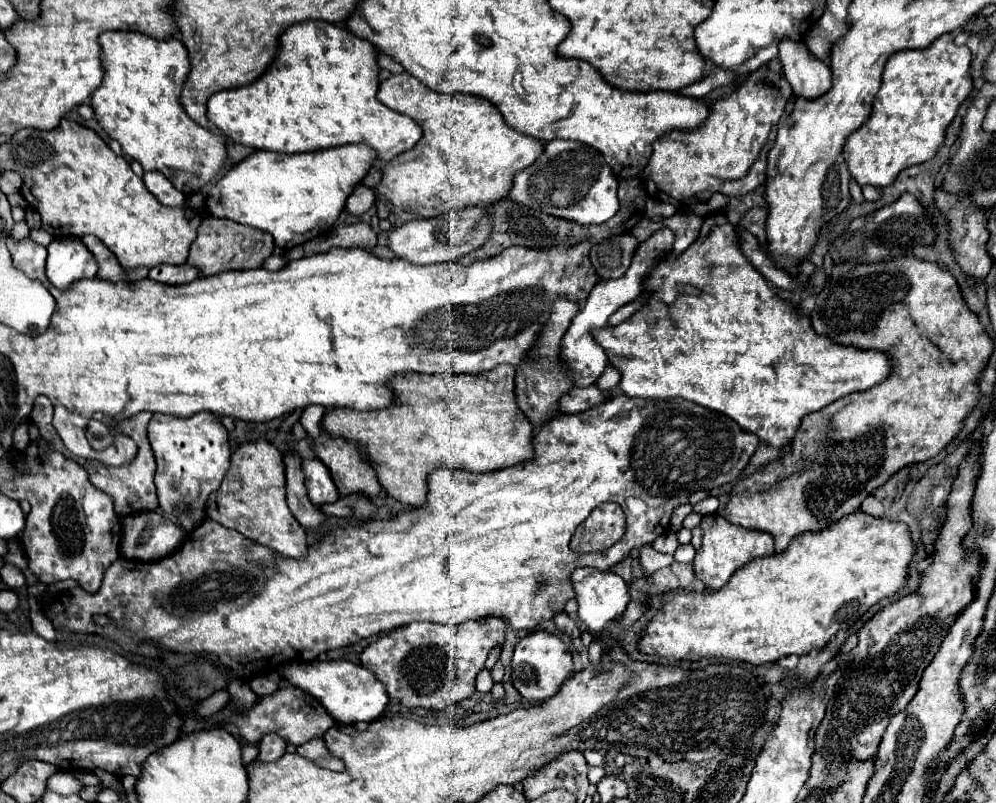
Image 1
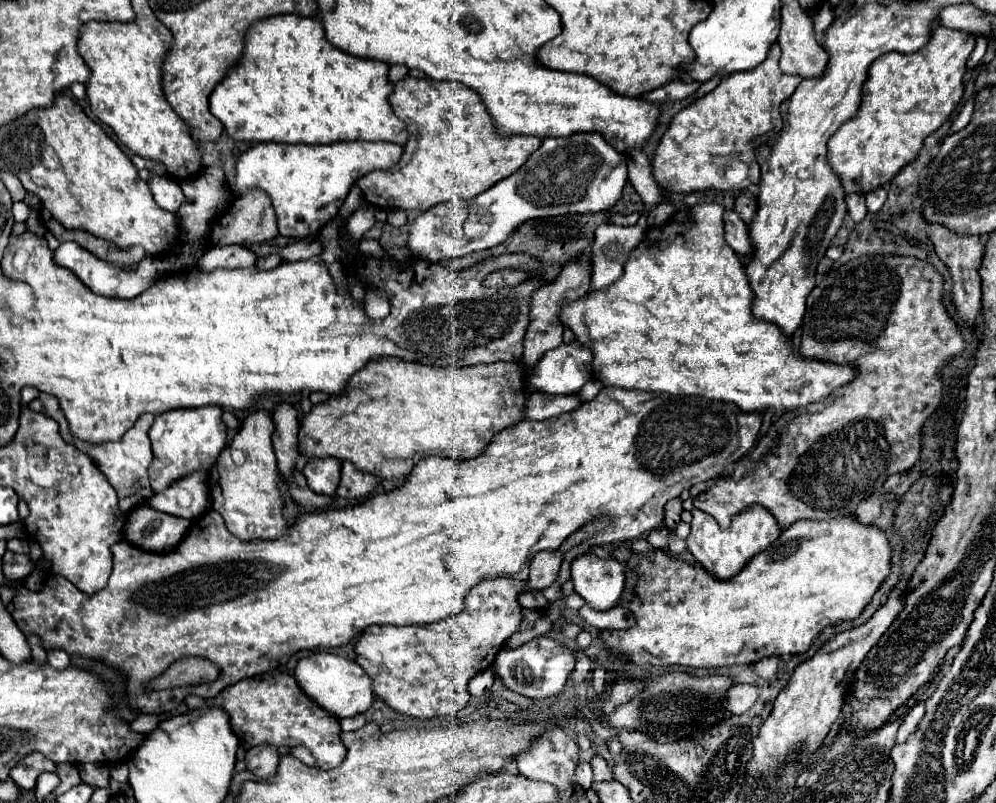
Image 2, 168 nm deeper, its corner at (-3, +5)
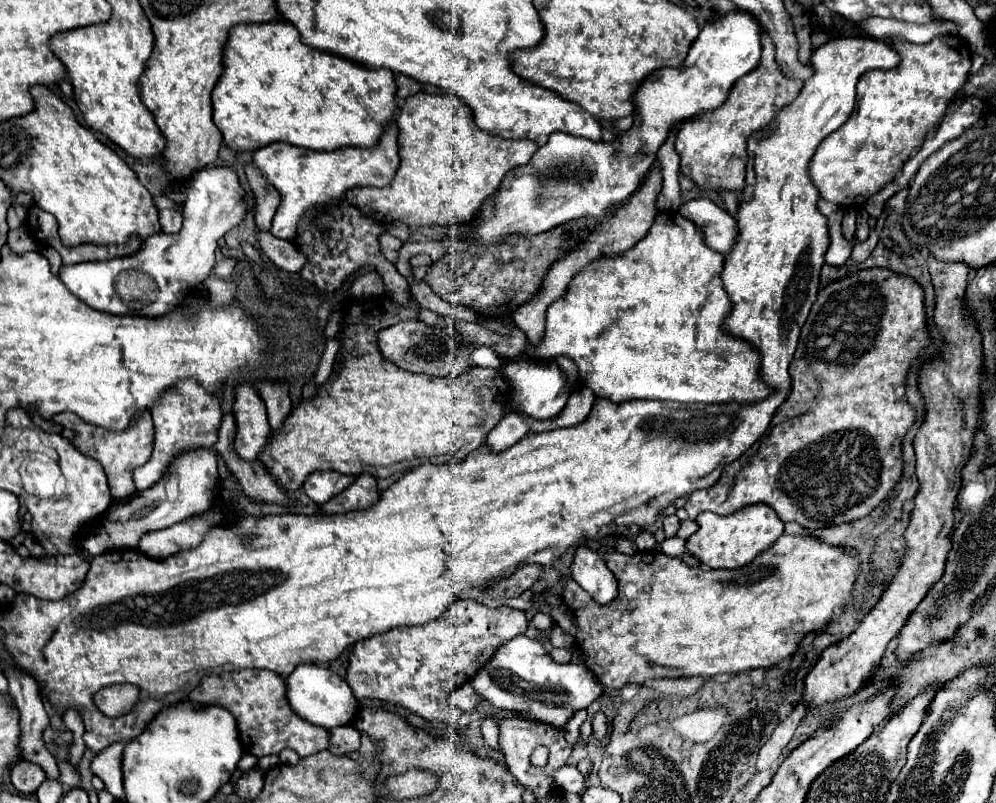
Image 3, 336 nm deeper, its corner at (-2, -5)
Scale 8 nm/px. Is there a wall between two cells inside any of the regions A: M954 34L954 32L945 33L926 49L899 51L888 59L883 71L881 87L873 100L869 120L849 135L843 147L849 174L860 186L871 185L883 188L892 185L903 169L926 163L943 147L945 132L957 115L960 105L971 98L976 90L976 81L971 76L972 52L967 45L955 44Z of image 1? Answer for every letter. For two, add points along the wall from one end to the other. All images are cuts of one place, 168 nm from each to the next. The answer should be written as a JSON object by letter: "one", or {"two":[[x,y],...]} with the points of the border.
{"A":"one"}

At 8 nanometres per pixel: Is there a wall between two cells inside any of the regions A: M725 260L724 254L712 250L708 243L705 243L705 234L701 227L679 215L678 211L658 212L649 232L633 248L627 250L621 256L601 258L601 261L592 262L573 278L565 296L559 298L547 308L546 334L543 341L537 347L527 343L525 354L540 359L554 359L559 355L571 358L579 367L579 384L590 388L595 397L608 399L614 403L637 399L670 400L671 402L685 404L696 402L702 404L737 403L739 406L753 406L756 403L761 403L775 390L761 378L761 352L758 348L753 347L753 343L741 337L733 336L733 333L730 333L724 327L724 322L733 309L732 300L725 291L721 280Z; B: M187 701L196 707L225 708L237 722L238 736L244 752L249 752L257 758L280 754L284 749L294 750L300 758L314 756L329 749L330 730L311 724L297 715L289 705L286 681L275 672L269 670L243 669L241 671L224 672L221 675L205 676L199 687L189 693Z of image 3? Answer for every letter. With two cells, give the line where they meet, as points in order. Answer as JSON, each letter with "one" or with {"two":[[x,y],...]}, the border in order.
{"A":"one","B":"one"}

